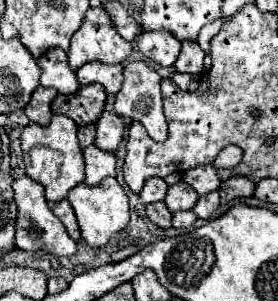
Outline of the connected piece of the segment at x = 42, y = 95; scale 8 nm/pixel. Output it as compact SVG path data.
M38 87L28 103L28 107L24 109L28 119L38 123L38 125L48 125L50 123L50 117L52 117L52 111L50 111L50 105L56 97L56 89L46 89L46 87Z

